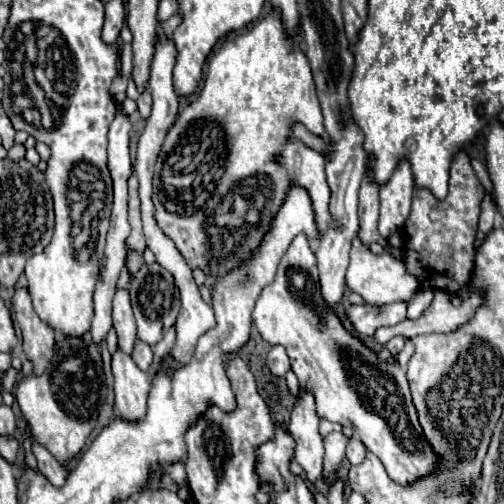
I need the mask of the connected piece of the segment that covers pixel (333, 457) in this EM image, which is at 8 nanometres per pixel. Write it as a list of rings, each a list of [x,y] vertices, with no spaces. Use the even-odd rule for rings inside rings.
[[[330,433],[324,437],[324,462],[323,476],[326,480],[332,480],[332,474],[339,472],[341,463],[345,458],[346,445],[348,445],[348,437],[344,433]]]

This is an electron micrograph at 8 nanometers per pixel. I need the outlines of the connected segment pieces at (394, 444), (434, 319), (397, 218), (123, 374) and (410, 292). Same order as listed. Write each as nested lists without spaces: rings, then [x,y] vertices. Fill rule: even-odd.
[[[296,235],[290,243],[288,251],[282,255],[276,279],[266,285],[254,307],[254,323],[260,335],[270,345],[284,345],[292,371],[296,373],[300,387],[308,389],[316,397],[316,413],[322,419],[336,421],[340,425],[352,427],[356,437],[372,451],[384,465],[388,477],[400,485],[412,485],[416,479],[428,477],[440,469],[440,455],[432,451],[428,439],[424,439],[424,431],[418,423],[418,415],[410,397],[410,387],[406,381],[406,373],[398,363],[380,361],[374,351],[364,347],[358,339],[354,339],[334,315],[334,311],[322,301],[320,285],[318,285],[318,269],[316,257],[310,251],[306,235]]]
[[[436,289],[432,305],[420,315],[420,319],[404,319],[396,327],[380,327],[374,333],[376,343],[384,345],[392,337],[402,335],[406,339],[412,339],[422,333],[450,333],[462,323],[470,321],[474,315],[474,309],[482,303],[482,297],[478,293],[472,293],[462,301],[460,307],[454,307],[450,303],[450,293]]]
[[[400,159],[388,183],[380,187],[380,219],[378,231],[386,239],[398,229],[402,229],[408,213],[414,191],[414,175],[408,159]]]
[[[116,351],[112,355],[116,415],[124,421],[140,421],[146,417],[146,399],[150,393],[150,377],[140,371],[130,355]]]
[[[360,237],[352,241],[352,251],[350,251],[350,265],[346,271],[346,285],[362,295],[366,303],[376,303],[376,305],[388,305],[394,301],[410,301],[418,293],[418,281],[406,273],[404,263],[392,255],[374,255],[364,243],[360,243]]]

